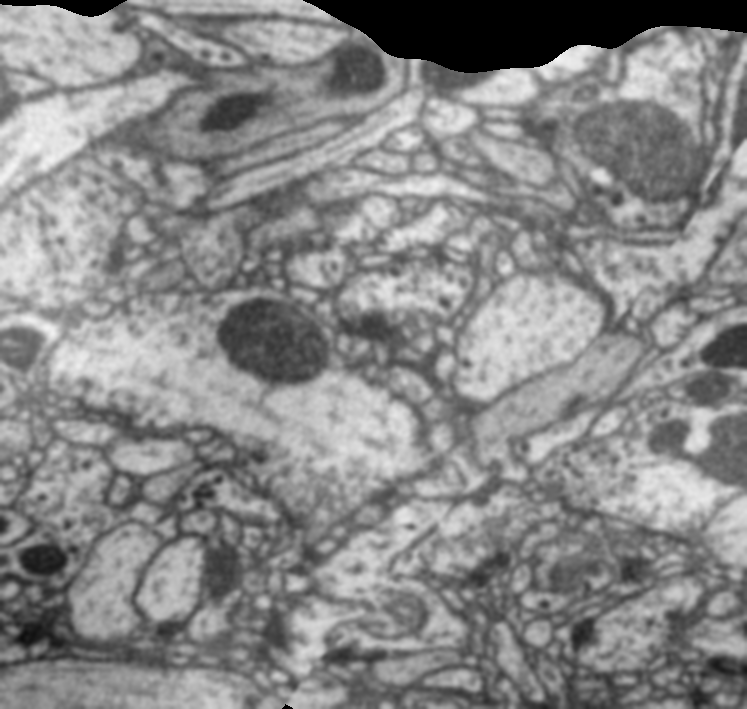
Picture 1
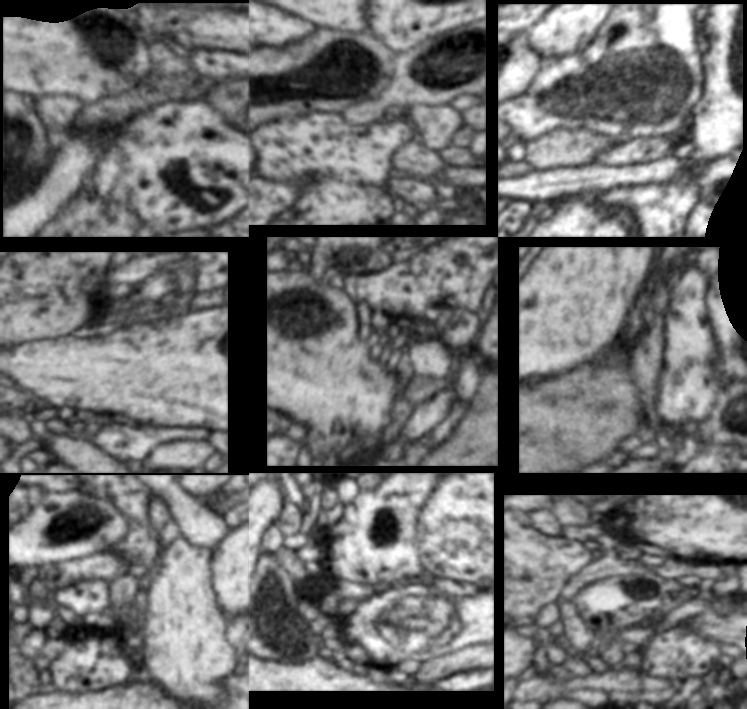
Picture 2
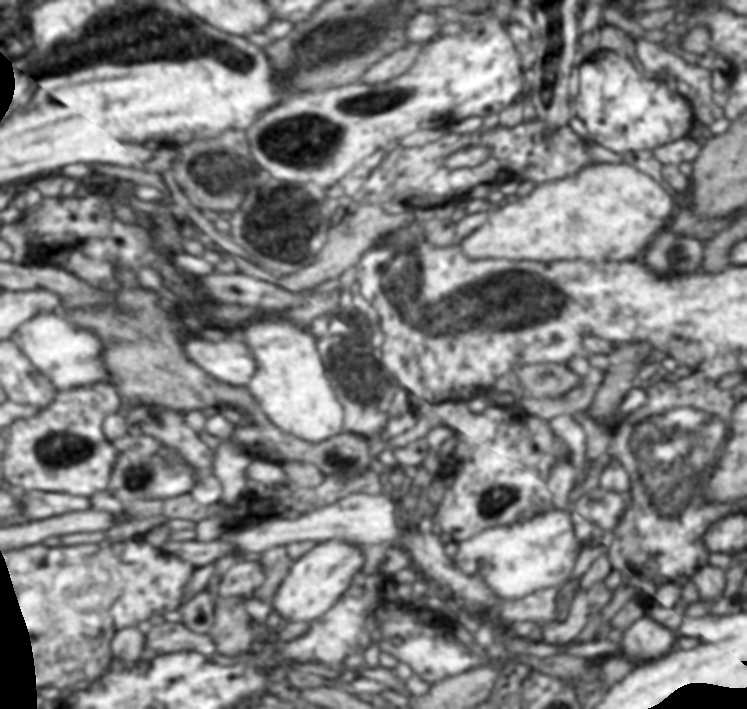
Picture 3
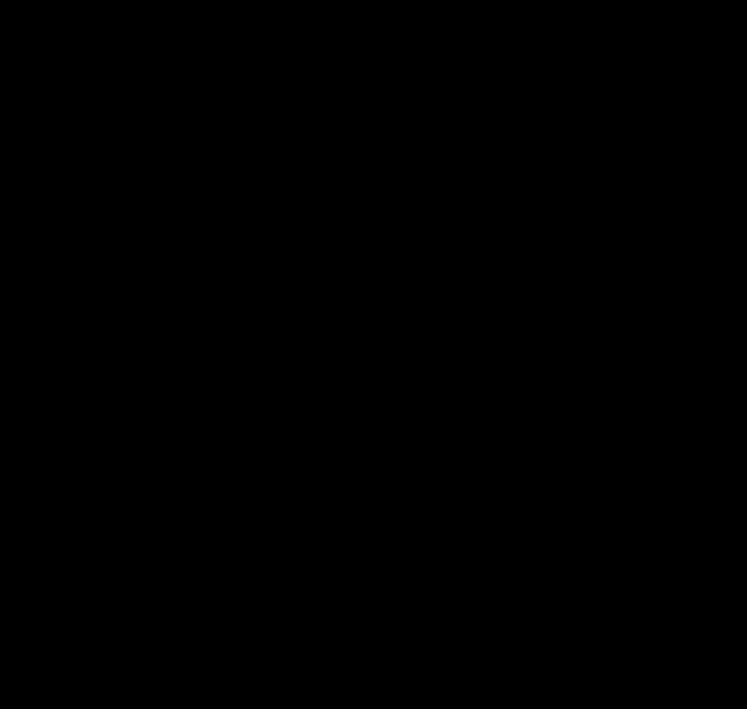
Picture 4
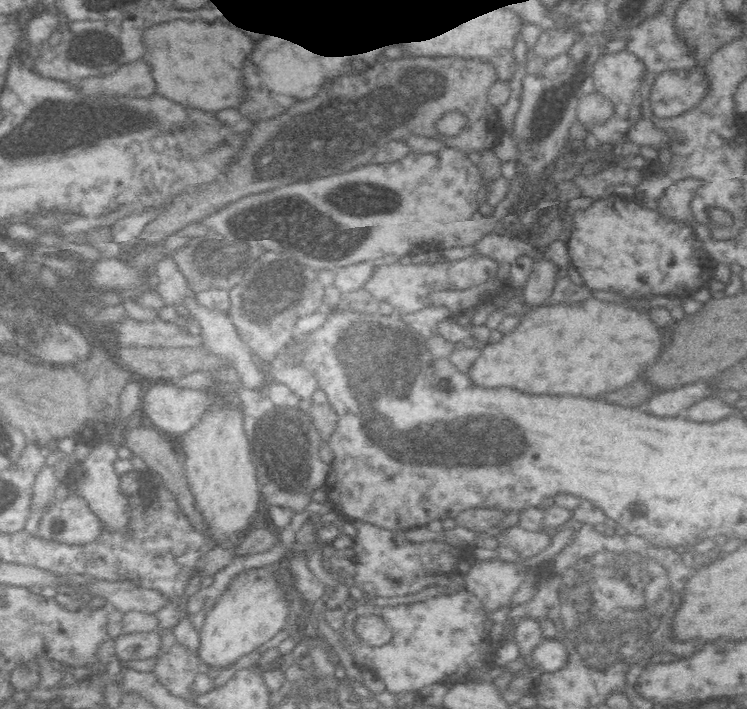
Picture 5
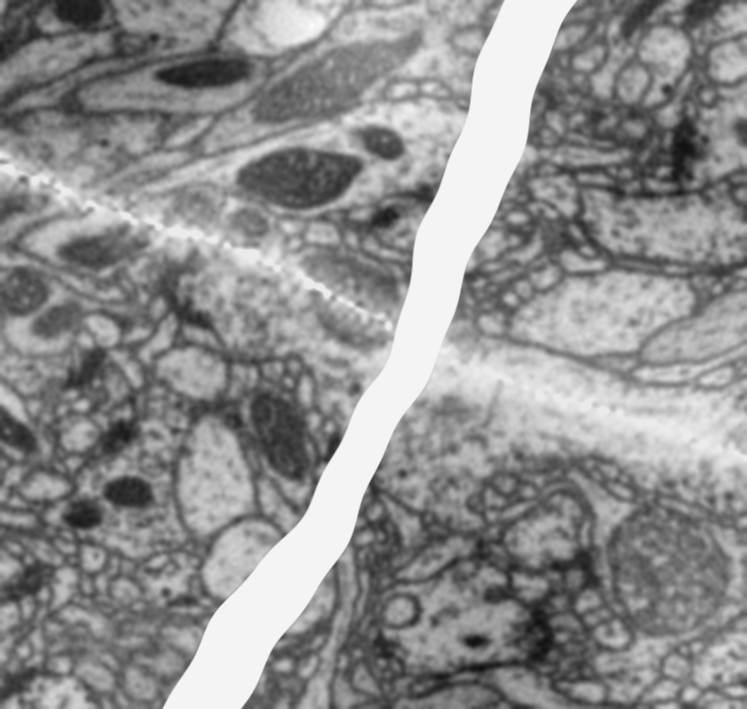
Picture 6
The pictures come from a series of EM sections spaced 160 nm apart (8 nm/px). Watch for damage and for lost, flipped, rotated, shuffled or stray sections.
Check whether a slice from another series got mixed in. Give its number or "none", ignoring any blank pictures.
none

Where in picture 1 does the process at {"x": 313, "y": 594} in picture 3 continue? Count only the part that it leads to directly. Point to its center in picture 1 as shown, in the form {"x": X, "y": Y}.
{"x": 169, "y": 593}

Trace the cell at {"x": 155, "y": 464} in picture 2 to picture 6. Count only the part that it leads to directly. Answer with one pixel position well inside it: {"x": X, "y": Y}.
{"x": 194, "y": 374}

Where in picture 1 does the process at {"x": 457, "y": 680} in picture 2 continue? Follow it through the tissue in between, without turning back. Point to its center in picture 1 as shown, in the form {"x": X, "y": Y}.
{"x": 467, "y": 679}

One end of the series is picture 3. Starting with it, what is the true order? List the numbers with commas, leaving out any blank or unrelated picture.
3, 5, 6, 1, 2

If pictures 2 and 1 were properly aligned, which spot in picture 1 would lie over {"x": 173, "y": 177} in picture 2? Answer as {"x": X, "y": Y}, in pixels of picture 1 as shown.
{"x": 152, "y": 164}

